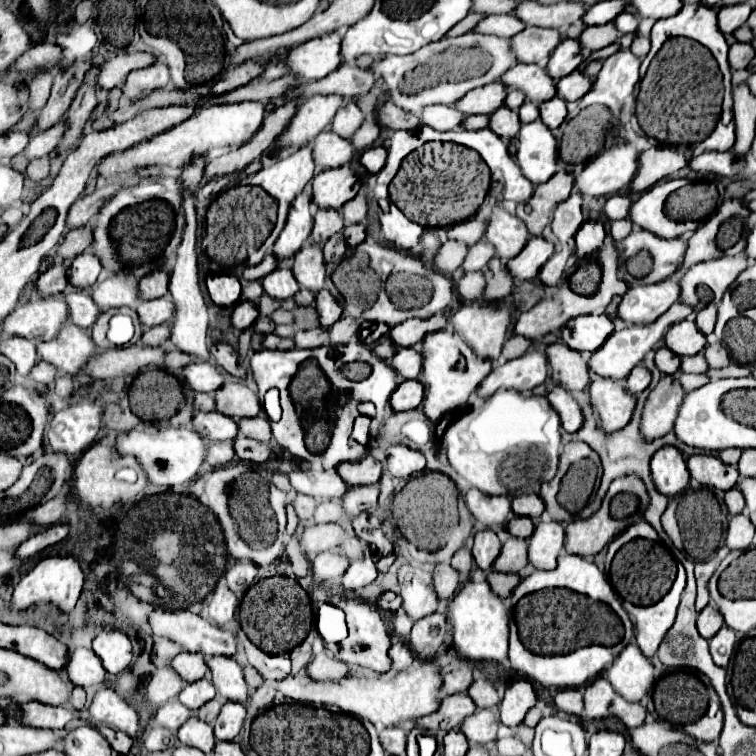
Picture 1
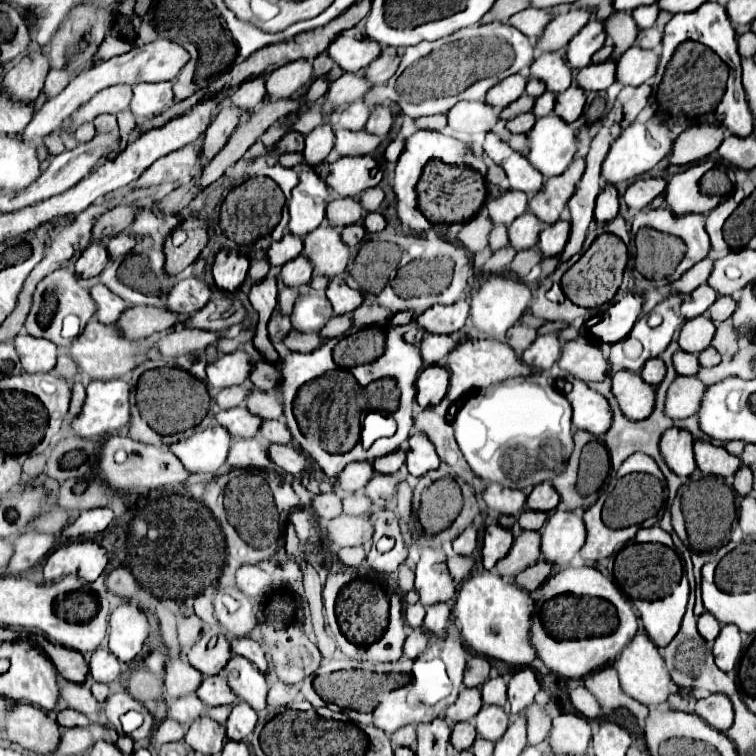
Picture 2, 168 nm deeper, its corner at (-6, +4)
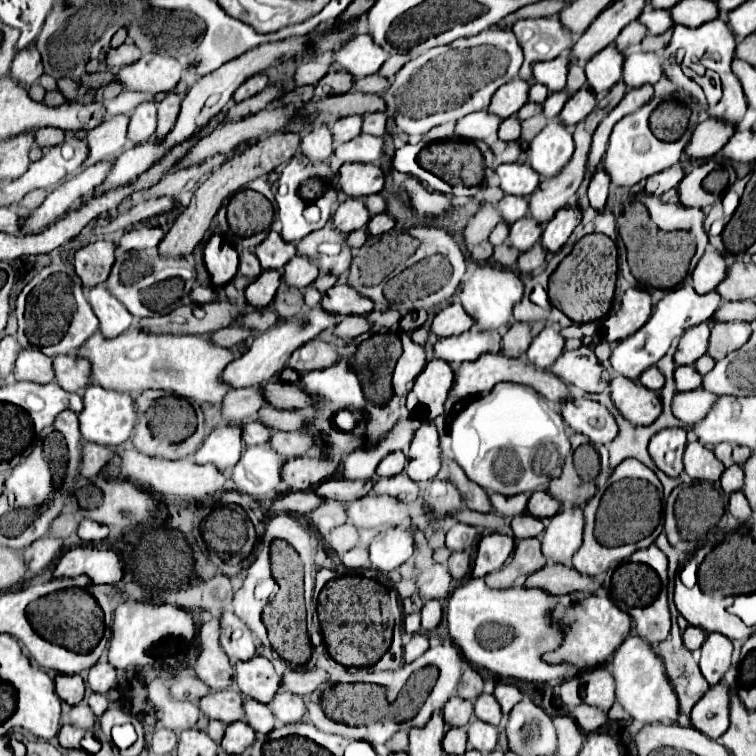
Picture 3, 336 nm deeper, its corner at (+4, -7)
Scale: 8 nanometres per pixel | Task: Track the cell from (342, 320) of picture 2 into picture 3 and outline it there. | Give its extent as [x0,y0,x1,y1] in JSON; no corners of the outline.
[334,314,372,338]

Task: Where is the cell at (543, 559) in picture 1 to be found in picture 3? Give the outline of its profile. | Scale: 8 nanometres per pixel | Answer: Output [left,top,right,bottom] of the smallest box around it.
[542,506,584,562]

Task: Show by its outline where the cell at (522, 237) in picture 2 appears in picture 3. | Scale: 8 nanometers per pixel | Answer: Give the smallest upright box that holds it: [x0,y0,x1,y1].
[508,216,544,252]

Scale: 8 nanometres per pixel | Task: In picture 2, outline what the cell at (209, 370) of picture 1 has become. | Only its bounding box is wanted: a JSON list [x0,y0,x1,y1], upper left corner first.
[206,349,256,389]

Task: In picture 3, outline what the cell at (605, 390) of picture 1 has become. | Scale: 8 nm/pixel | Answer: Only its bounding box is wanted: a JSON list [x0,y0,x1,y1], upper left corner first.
[612,376,662,424]

